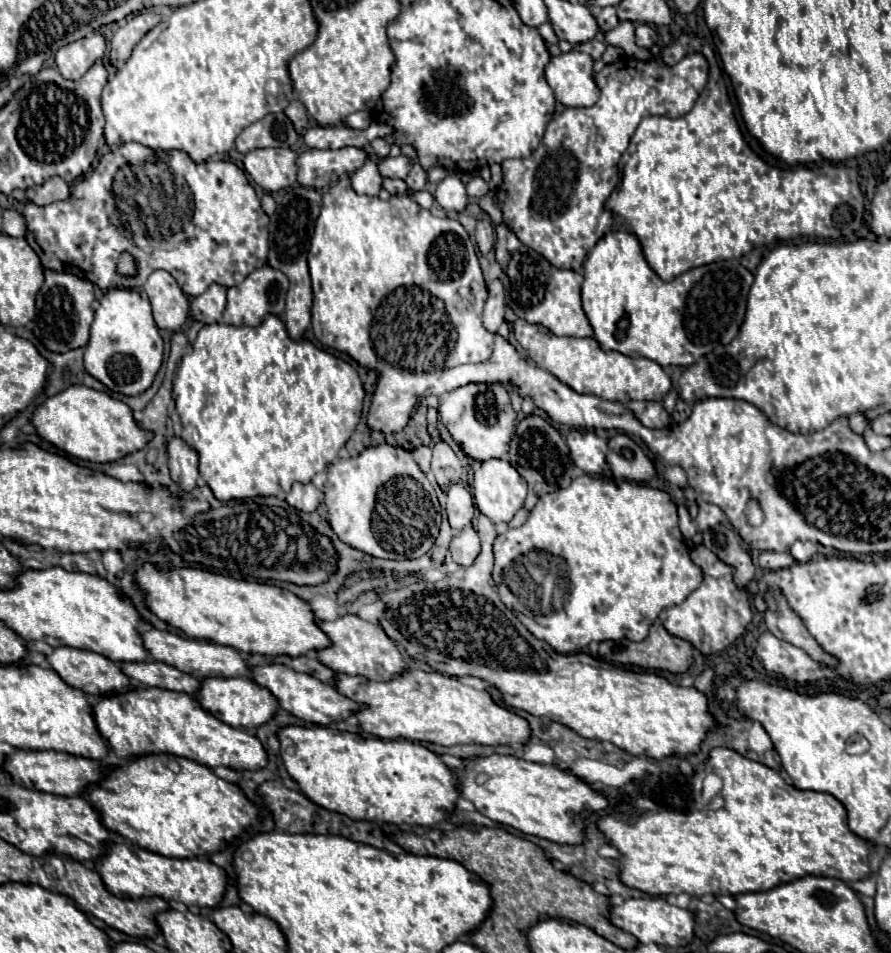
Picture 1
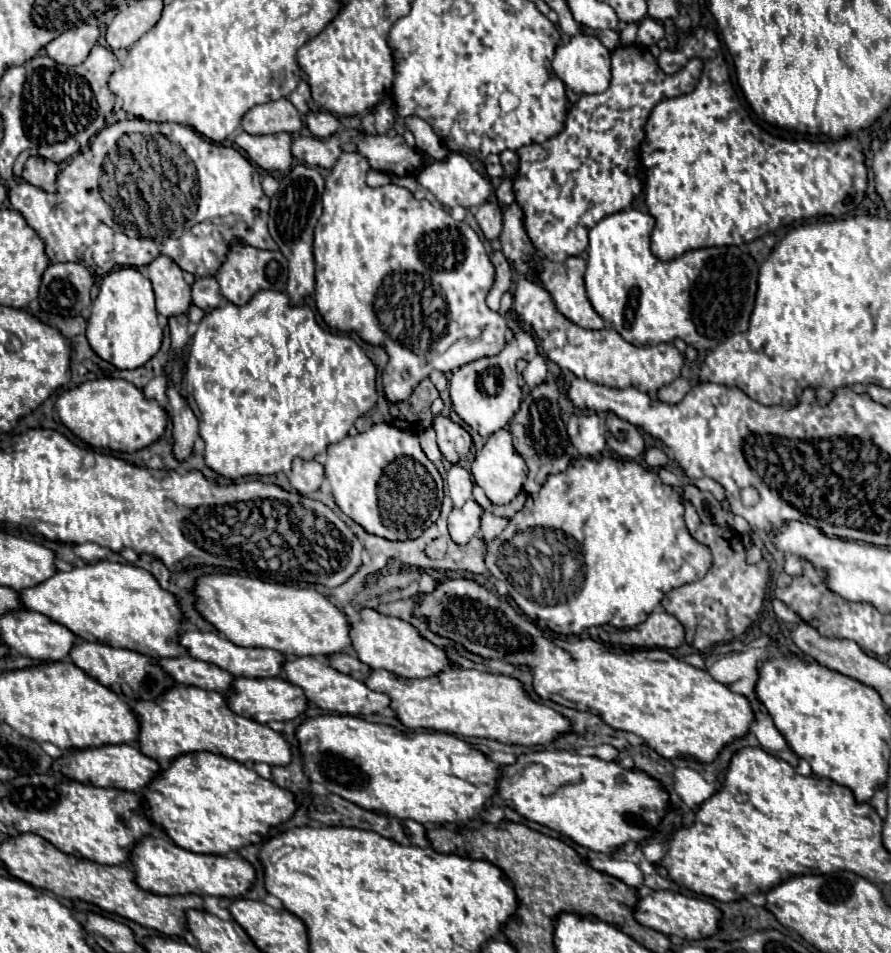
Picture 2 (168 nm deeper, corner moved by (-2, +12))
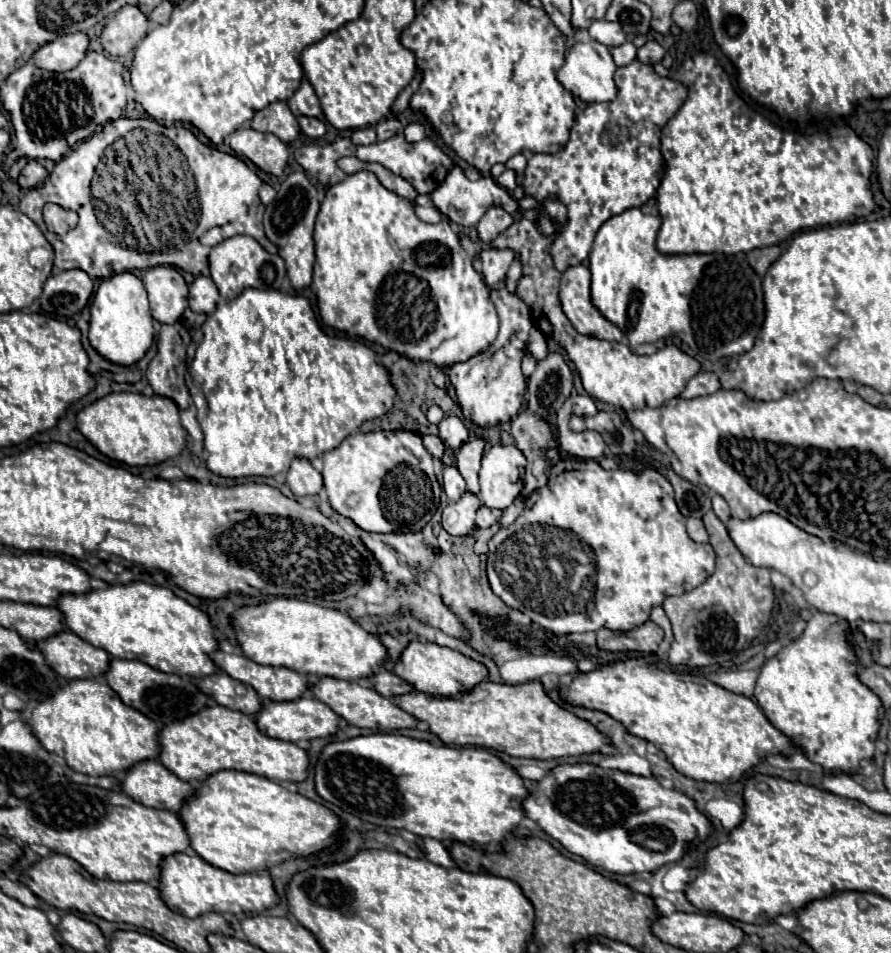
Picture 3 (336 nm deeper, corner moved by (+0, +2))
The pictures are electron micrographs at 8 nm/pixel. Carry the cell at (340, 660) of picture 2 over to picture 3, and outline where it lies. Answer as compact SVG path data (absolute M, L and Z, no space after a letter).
M378 666L374 670L374 674L370 676L370 684L374 686L374 690L378 694L382 694L384 698L392 698L392 696L400 696L400 694L406 694L406 692L412 692L414 688L410 684L406 684L404 680L400 680L396 674L388 672L386 668Z

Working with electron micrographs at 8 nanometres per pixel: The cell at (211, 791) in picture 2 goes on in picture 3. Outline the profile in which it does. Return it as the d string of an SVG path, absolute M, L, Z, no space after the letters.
M220 770L204 778L200 786L194 790L194 794L178 810L178 818L186 828L190 848L208 864L232 874L264 872L270 866L280 864L288 858L308 856L322 850L324 846L336 846L334 834L340 828L340 820L326 806L308 800L302 794L290 792L264 776L238 770Z

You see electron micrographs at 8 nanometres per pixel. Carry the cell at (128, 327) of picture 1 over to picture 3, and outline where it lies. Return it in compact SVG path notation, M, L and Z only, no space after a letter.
M130 272L114 274L108 280L102 280L92 306L90 306L90 330L88 340L92 348L104 356L108 362L118 366L132 366L146 356L150 346L154 344L154 326L152 314L148 308L148 296L142 280L138 280Z

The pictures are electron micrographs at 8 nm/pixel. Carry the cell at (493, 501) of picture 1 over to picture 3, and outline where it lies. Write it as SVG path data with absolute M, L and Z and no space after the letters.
M494 444L482 458L480 498L484 506L506 510L524 488L524 456L516 446Z

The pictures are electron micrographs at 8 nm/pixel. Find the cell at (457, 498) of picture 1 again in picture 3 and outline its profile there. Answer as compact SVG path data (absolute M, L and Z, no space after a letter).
M446 466L444 468L442 488L444 488L444 492L446 492L446 496L448 496L450 502L458 502L460 496L466 492L466 482L460 476L460 472L458 472L456 466Z

